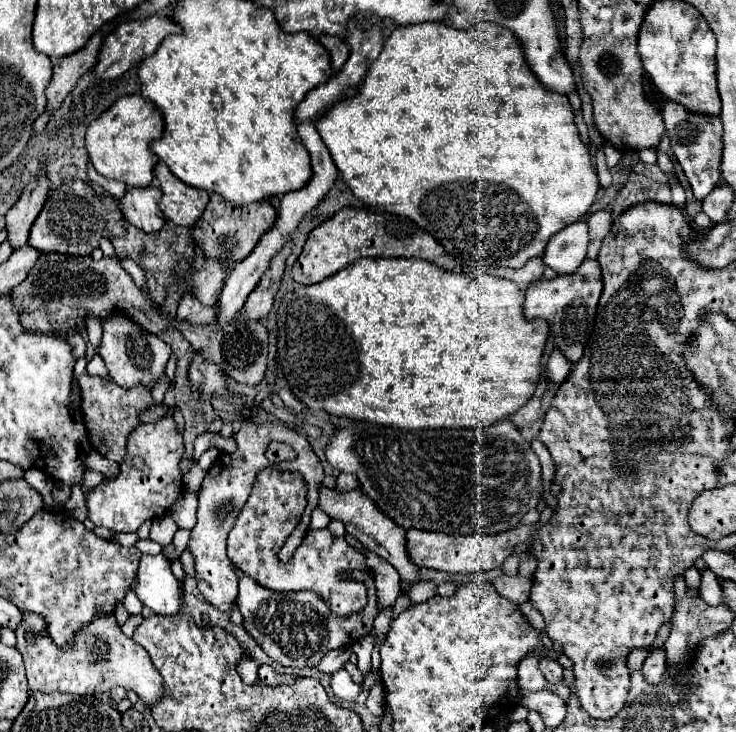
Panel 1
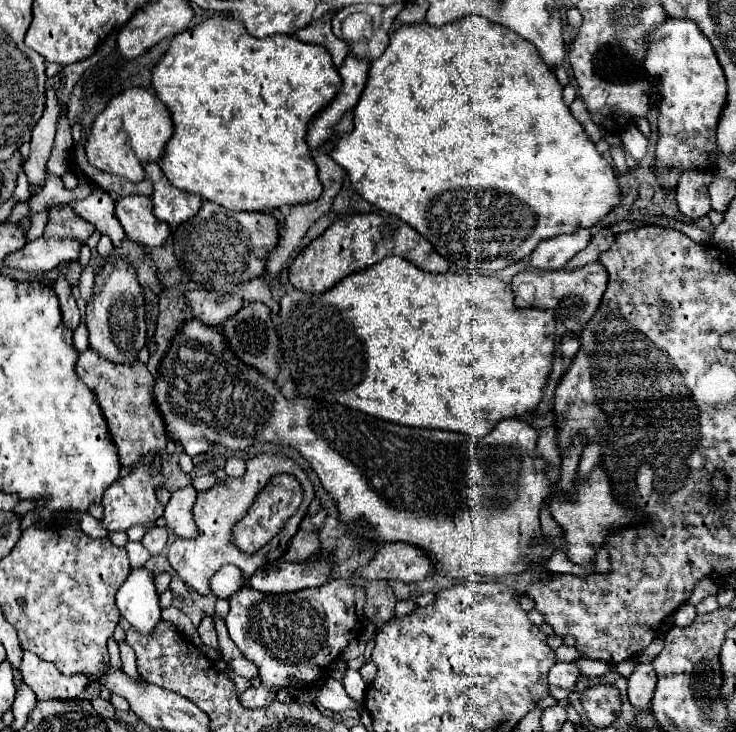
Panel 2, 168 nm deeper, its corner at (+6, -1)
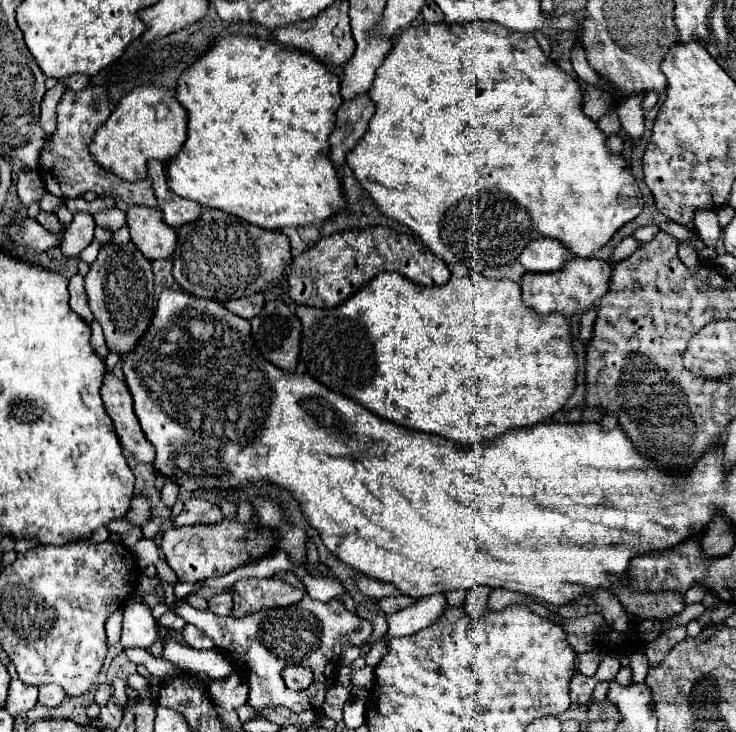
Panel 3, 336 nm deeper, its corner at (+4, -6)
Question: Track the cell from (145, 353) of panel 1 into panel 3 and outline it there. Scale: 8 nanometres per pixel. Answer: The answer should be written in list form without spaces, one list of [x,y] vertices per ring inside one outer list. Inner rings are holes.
[[[106,243],[102,245],[98,259],[90,265],[84,281],[90,311],[94,315],[94,321],[98,321],[104,331],[108,349],[118,355],[130,353],[152,323],[154,287],[150,261],[132,243],[126,243],[122,247]]]

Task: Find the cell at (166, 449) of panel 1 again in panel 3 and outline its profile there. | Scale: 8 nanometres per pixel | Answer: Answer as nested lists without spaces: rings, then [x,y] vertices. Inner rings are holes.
[[[132,495],[130,499],[130,507],[126,511],[126,515],[122,517],[124,521],[144,527],[152,517],[152,507],[150,507],[150,499],[146,495]]]

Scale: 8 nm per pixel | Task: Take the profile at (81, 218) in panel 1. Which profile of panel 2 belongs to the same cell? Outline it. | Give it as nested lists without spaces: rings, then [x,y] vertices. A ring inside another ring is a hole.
[[[54,206],[50,212],[50,222],[46,226],[44,236],[56,236],[56,238],[76,238],[80,242],[86,242],[88,236],[94,232],[94,226],[90,222],[84,222],[78,218],[68,206]]]

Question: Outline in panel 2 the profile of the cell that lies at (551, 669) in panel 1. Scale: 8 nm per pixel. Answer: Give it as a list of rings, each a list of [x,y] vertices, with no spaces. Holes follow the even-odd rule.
[[[556,662],[550,668],[548,674],[548,682],[550,682],[550,696],[558,698],[558,700],[568,700],[570,692],[574,690],[576,682],[580,680],[582,672],[576,664],[568,664],[568,662]]]

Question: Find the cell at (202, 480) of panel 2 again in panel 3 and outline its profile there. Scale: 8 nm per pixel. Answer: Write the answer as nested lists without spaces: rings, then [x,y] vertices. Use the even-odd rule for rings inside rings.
[[[190,497],[184,501],[184,509],[182,513],[172,519],[174,527],[182,527],[182,525],[196,525],[196,523],[218,523],[222,521],[222,513],[218,509],[218,505],[200,499],[200,497]]]

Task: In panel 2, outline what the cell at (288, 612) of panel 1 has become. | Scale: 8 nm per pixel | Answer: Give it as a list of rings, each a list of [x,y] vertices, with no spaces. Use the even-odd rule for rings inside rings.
[[[332,580],[320,588],[306,588],[294,594],[262,594],[244,586],[230,598],[230,612],[224,618],[228,634],[244,658],[258,666],[264,688],[286,688],[290,680],[314,686],[328,676],[328,666],[348,642],[360,636],[366,594],[364,588],[354,588],[354,602],[344,600],[340,592],[346,582]]]

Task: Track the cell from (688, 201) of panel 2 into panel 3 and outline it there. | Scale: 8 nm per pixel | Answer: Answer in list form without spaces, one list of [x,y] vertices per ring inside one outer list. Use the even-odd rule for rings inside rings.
[[[698,209],[694,213],[694,227],[696,227],[698,237],[704,241],[704,245],[710,249],[716,249],[716,243],[720,237],[716,213],[712,209]]]

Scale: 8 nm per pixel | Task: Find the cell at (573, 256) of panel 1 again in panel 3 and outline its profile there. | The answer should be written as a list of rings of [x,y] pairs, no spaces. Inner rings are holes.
[[[538,239],[538,243],[530,243],[518,257],[530,273],[560,271],[570,259],[572,251],[564,243],[558,243],[558,239]]]

